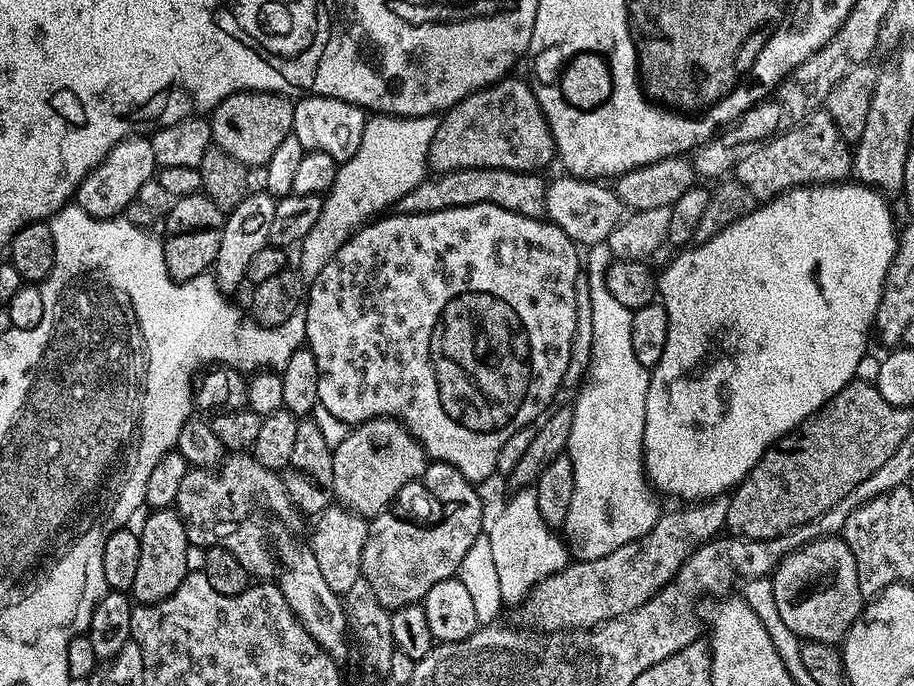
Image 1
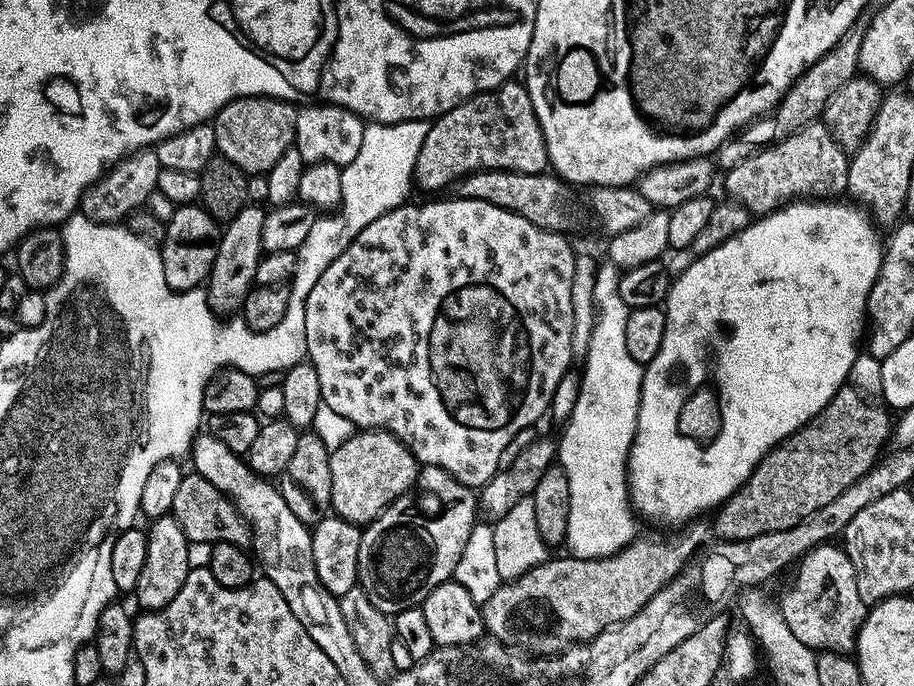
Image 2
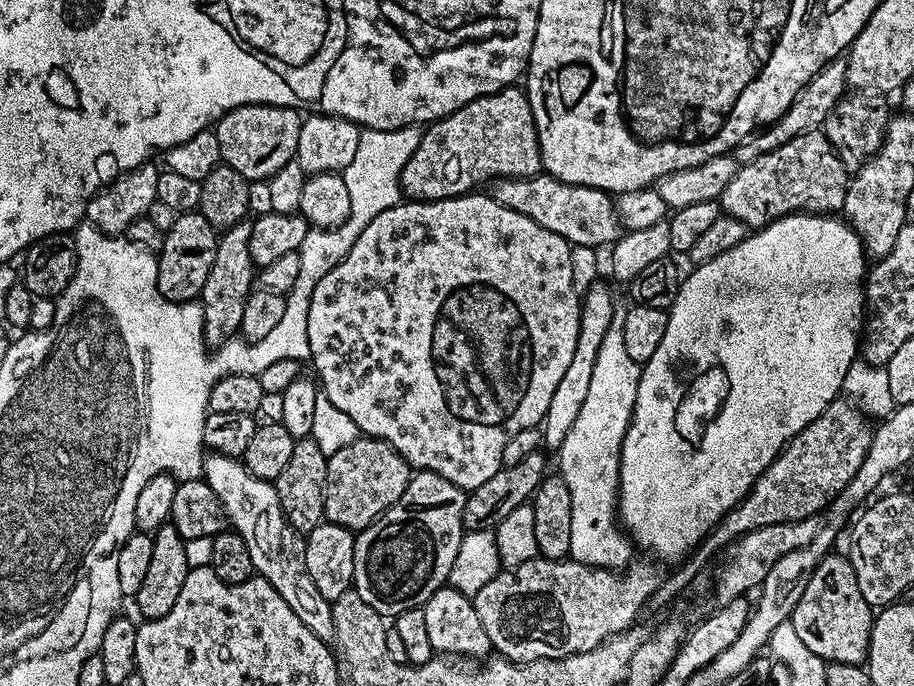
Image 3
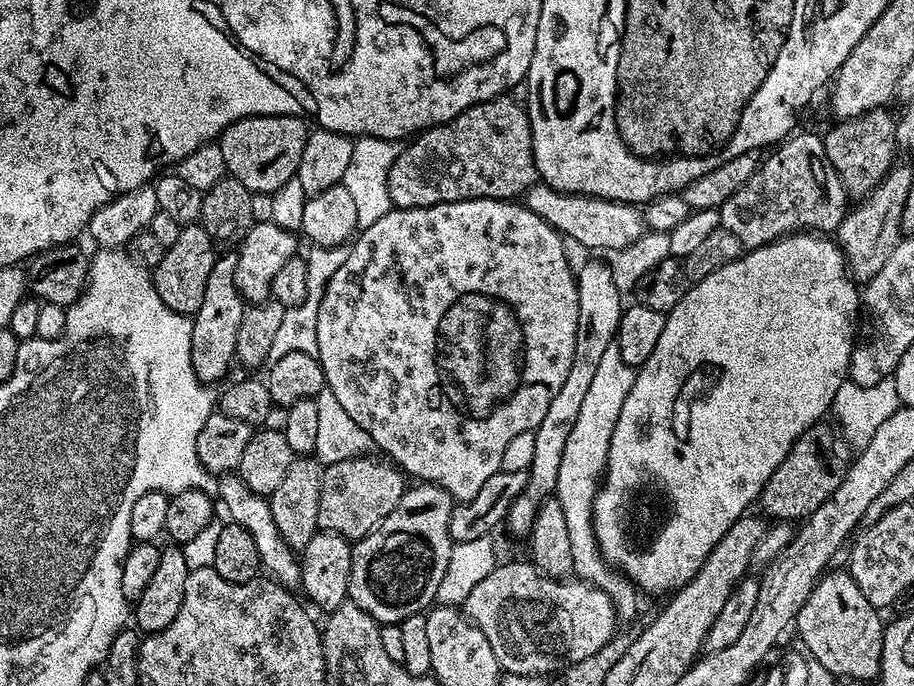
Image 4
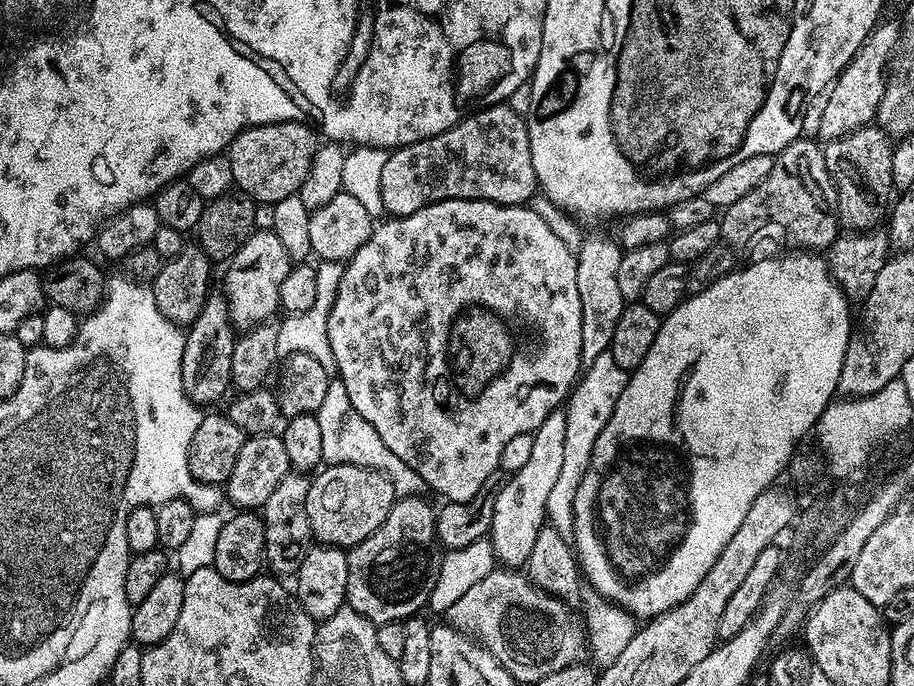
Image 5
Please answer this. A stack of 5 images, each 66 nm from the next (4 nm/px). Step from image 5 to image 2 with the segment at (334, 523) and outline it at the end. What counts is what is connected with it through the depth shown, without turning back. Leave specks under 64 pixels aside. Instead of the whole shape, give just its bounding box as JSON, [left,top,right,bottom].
[331,430,418,526]

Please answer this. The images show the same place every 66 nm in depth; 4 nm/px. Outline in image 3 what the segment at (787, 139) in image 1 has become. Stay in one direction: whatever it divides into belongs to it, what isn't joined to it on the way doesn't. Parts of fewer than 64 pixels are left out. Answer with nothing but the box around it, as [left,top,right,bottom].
[718,131,850,230]

